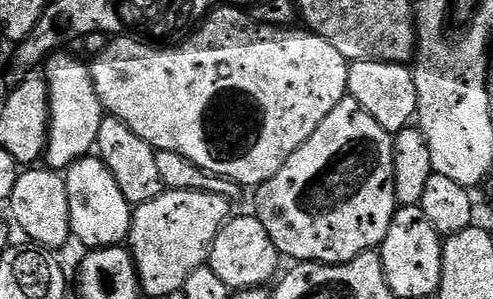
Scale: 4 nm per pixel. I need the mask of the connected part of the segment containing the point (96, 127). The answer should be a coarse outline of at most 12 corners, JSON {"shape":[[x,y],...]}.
{"shape":[[44,63],[44,162],[65,172],[97,147],[104,117],[90,66]]}

